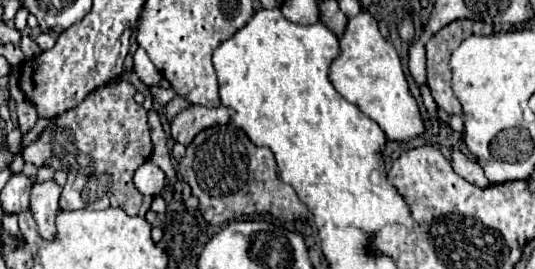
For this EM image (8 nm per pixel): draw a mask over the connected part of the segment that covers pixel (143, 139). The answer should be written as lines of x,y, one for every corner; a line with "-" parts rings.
116,83
116,87
104,87
104,91
92,91
80,105
74,109
58,115
52,119
52,123
44,129
44,135
32,145
28,145
22,151
22,159
26,163
34,163
36,167
48,165
54,171
64,169
68,173
68,181
60,195
60,209
62,211
74,211
74,209
108,209
108,207
120,207
128,215
146,215
150,209
152,199
144,197
132,183
132,175
138,165
148,161
152,153
152,141
150,141
150,129
146,123
146,111
142,105
134,101
136,89
132,83

